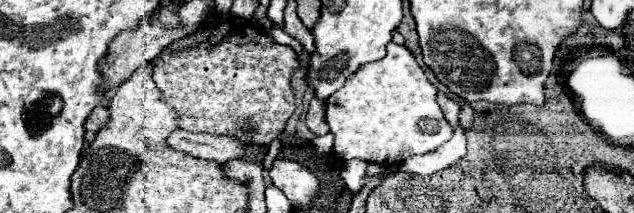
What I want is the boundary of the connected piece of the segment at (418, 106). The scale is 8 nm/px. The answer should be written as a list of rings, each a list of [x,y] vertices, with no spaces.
[[[395,42],[387,44],[387,56],[379,62],[367,62],[357,72],[353,72],[345,86],[339,88],[325,100],[327,124],[335,136],[335,154],[343,160],[359,158],[365,162],[377,162],[385,168],[405,162],[409,156],[427,154],[437,150],[453,136],[453,128],[443,118],[443,112],[437,104],[437,88],[427,80],[427,74],[417,64],[415,56]]]

